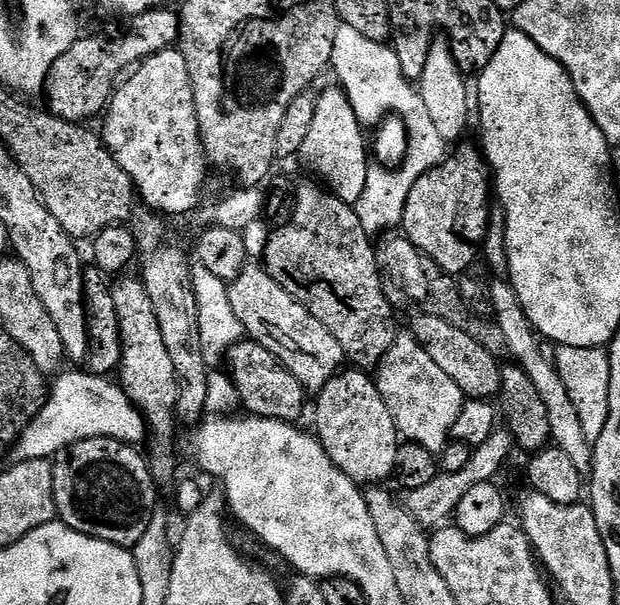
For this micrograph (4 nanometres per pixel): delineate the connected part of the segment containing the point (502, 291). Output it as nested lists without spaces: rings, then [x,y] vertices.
[[[509,282],[489,284],[488,294],[492,304],[492,319],[498,324],[500,333],[504,333],[506,349],[513,362],[532,377],[532,385],[540,392],[544,400],[544,409],[548,409],[548,425],[553,446],[558,447],[580,469],[583,477],[589,476],[590,467],[594,464],[592,445],[584,437],[584,429],[580,426],[580,417],[576,414],[576,407],[572,405],[572,397],[568,397],[568,389],[564,389],[564,381],[560,381],[560,373],[553,362],[542,352],[543,344],[536,334],[533,325],[528,321],[516,293],[510,288]]]

